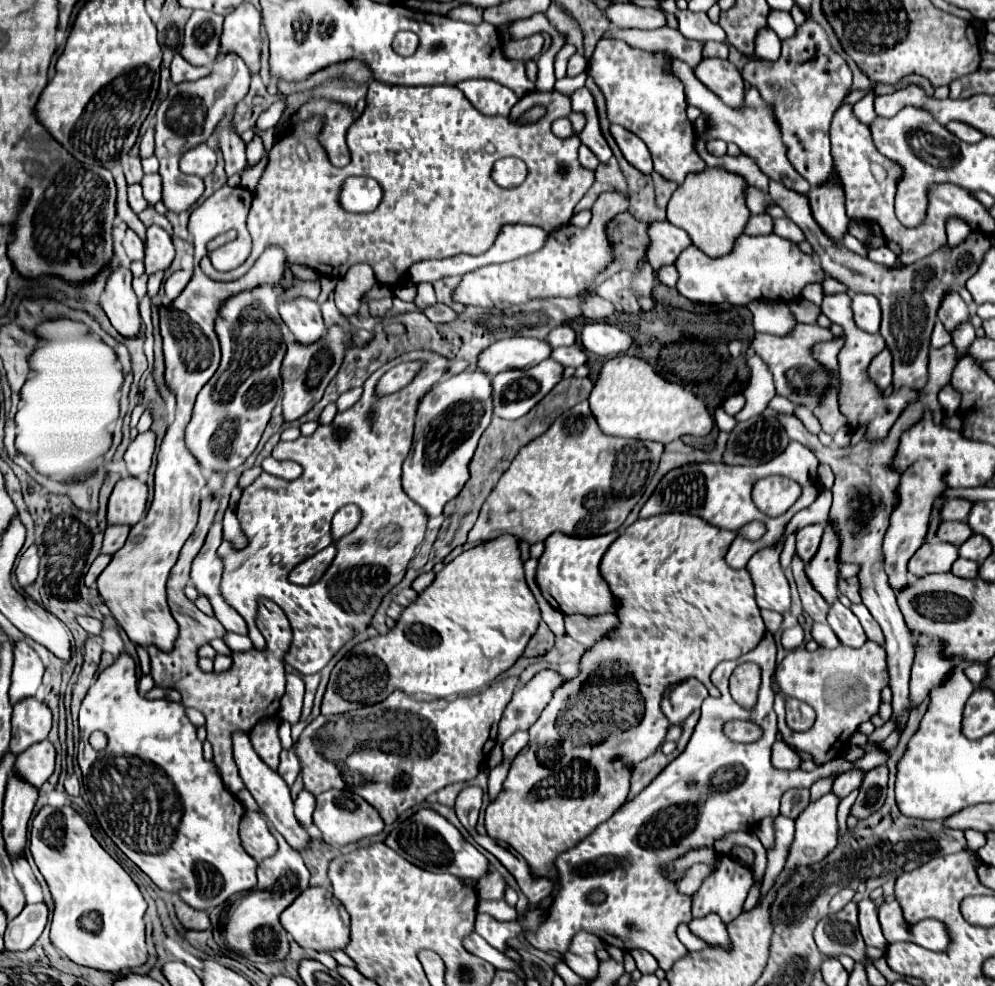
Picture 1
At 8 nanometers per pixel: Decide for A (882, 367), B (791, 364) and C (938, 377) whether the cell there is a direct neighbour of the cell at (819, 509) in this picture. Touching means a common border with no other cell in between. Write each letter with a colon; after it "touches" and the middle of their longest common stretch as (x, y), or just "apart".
A: apart
B: apart
C: touches (831, 505)

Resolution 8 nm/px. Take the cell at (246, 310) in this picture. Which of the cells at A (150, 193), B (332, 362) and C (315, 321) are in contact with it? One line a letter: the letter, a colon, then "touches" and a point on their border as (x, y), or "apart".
A: apart
B: touches (280, 368)
C: touches (283, 319)

